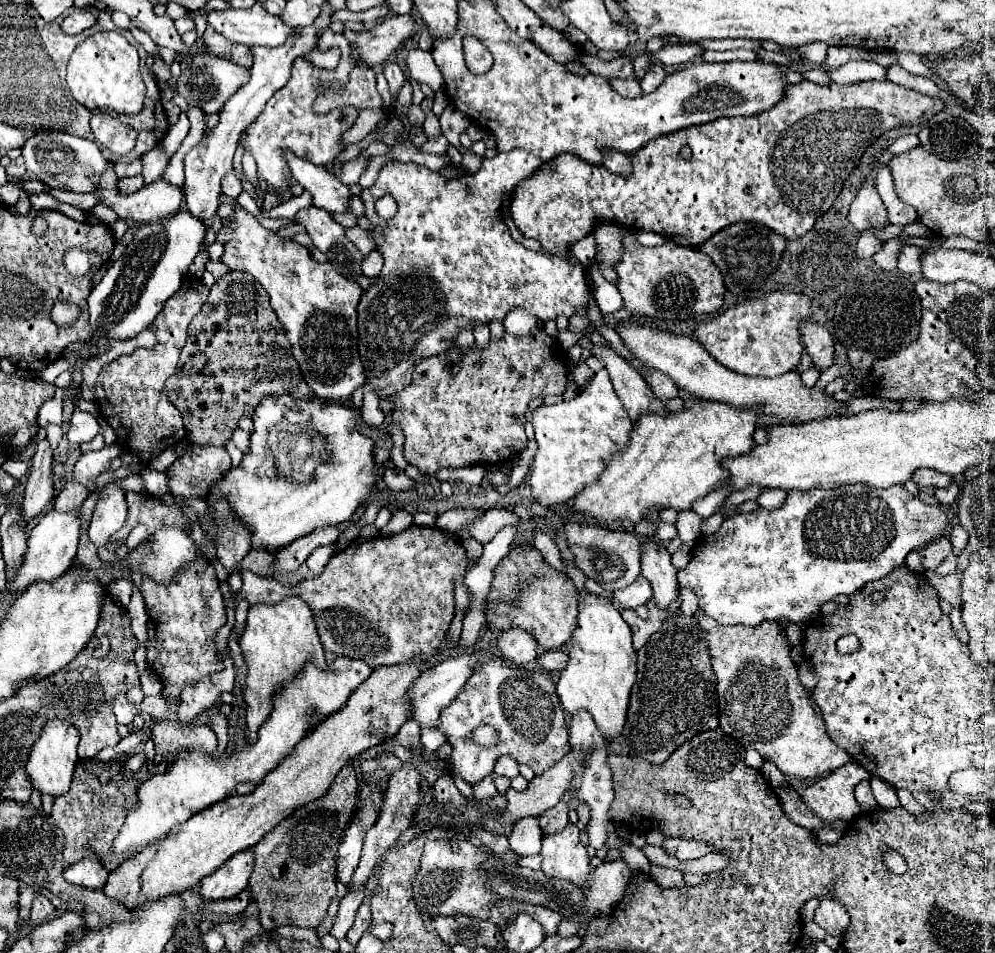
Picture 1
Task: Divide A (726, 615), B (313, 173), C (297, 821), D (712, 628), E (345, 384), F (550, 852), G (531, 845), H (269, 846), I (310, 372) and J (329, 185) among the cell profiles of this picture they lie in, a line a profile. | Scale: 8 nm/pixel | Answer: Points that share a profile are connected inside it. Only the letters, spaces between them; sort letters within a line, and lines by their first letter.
A
B J
C H
D
E I
F
G

